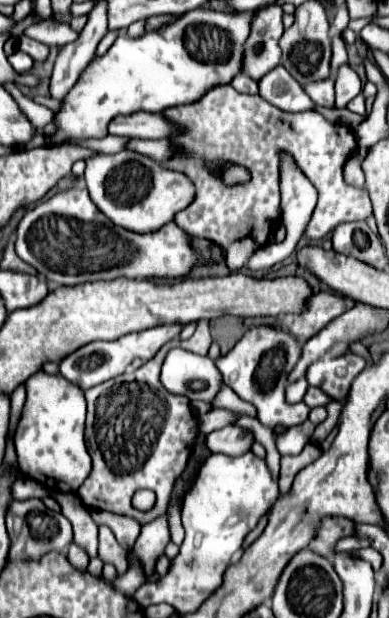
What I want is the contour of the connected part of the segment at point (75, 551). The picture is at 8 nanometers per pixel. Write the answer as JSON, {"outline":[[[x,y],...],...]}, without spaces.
{"outline":[[[75,541],[67,547],[67,557],[69,561],[77,567],[77,569],[87,569],[87,563],[89,563],[89,555],[83,547],[79,547]]]}

